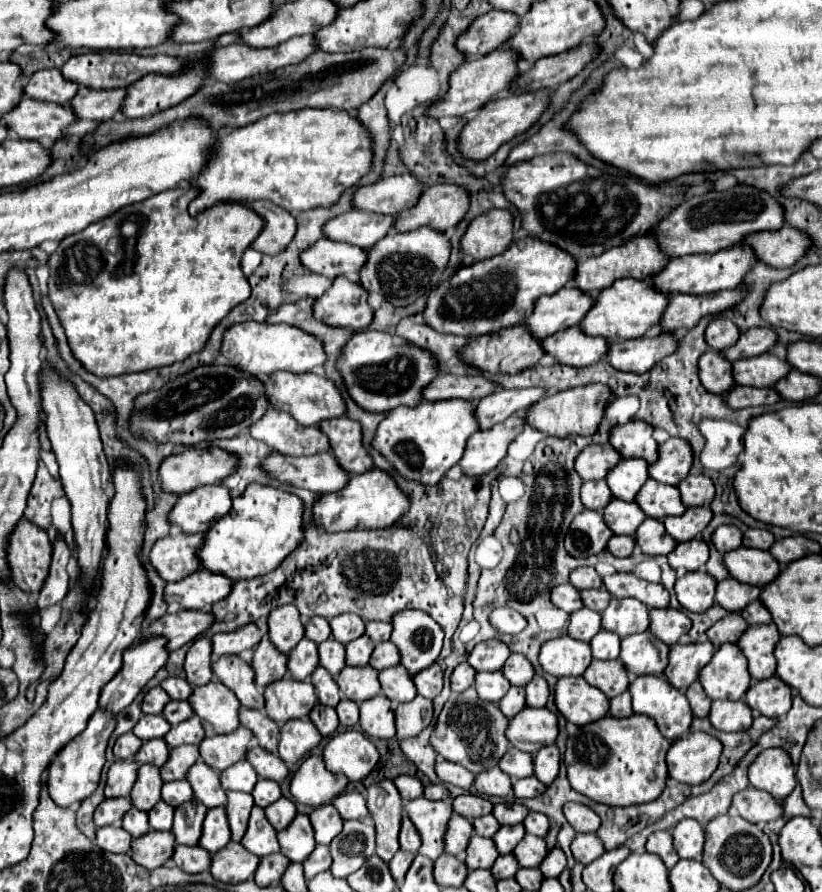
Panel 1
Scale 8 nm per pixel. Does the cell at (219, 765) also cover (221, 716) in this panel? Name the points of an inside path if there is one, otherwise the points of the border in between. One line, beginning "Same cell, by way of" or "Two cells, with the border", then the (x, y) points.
Two cells, with the border (206, 737), (217, 737), (218, 735), (227, 735), (228, 733), (233, 733), (234, 731), (236, 731), (236, 729), (238, 729), (238, 727), (241, 726)

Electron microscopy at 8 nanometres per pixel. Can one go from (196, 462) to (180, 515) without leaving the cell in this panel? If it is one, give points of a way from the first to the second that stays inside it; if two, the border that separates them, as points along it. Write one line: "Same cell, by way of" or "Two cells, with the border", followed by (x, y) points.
Two cells, with the border (179, 496), (182, 493), (189, 493), (190, 491), (193, 491), (194, 489), (197, 489), (201, 486), (210, 486), (224, 483)

